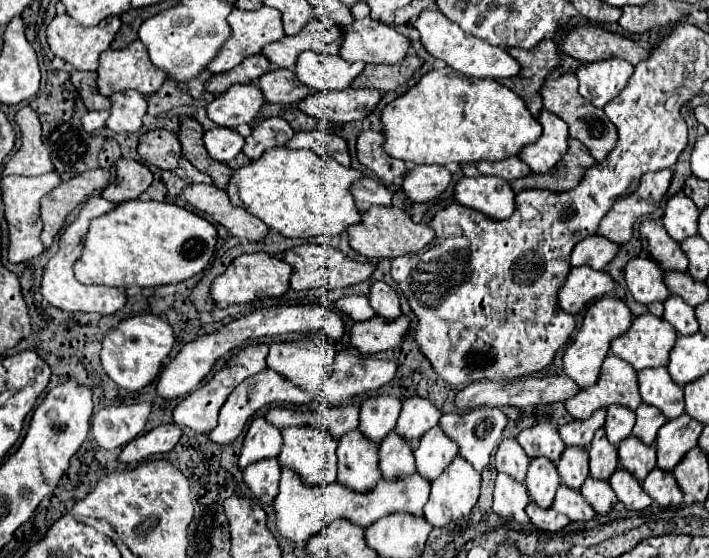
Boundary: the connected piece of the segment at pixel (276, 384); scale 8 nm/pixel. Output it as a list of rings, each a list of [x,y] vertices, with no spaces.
[[[267,368],[251,378],[247,378],[247,382],[241,382],[239,386],[235,386],[235,390],[229,394],[227,402],[223,404],[221,412],[219,412],[219,424],[215,426],[215,430],[209,432],[209,438],[217,444],[229,444],[233,442],[245,428],[247,420],[257,412],[261,410],[263,406],[269,406],[269,404],[307,404],[313,400],[313,394],[309,390],[303,390],[301,386],[295,386],[293,382],[287,382],[287,378],[283,378],[281,374],[275,374],[275,370]]]

